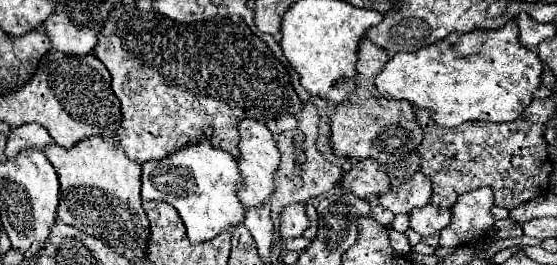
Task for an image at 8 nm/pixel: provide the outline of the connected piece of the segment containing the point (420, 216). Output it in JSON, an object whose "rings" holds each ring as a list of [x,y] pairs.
{"rings":[[[425,205],[423,209],[417,209],[409,215],[409,227],[415,229],[421,237],[431,237],[445,229],[451,221],[451,211],[441,209],[437,205]]]}

